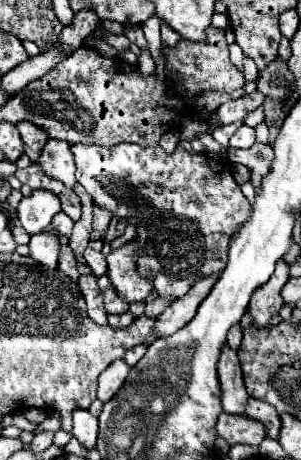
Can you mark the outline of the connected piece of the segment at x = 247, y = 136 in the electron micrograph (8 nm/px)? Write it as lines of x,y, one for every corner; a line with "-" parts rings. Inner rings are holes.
241,125
235,131
235,135
229,139
229,145
235,149
249,149
253,143
255,143
255,131
253,127
247,127
247,125

